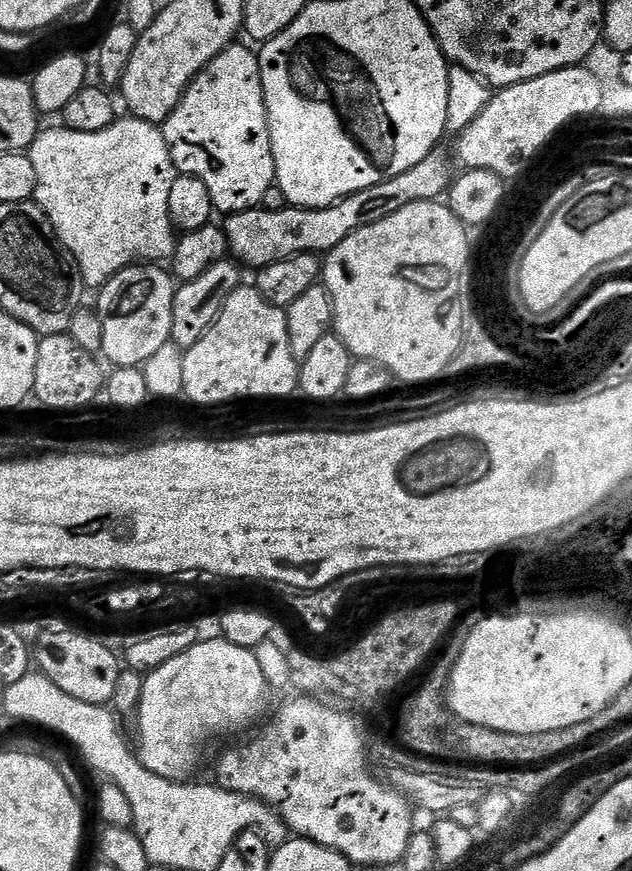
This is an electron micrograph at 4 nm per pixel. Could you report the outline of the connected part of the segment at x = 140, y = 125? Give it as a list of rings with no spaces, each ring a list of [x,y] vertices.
[[[118,118],[106,130],[98,130],[97,132],[79,132],[78,130],[70,130],[63,126],[57,126],[57,128],[45,127],[37,132],[34,142],[26,150],[30,162],[34,164],[34,174],[36,175],[34,203],[44,211],[46,218],[54,226],[54,230],[64,244],[66,251],[76,259],[79,279],[81,281],[84,279],[93,290],[103,288],[104,283],[114,273],[121,272],[123,268],[127,268],[137,262],[167,261],[171,257],[173,250],[176,249],[176,241],[178,239],[177,233],[172,227],[172,219],[170,218],[170,186],[176,181],[178,173],[176,165],[172,163],[170,150],[166,146],[164,133],[157,125],[145,120],[127,119]]]

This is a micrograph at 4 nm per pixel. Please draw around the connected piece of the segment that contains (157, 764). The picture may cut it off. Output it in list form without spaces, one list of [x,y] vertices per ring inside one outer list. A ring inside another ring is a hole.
[[[209,638],[195,644],[190,650],[170,658],[158,670],[144,677],[144,689],[140,705],[134,713],[136,720],[136,740],[134,751],[146,770],[158,774],[167,780],[187,781],[196,772],[200,759],[204,756],[204,747],[215,736],[228,736],[231,732],[240,732],[264,708],[264,699],[270,695],[262,669],[258,667],[255,651],[242,646],[234,646],[223,638]]]

